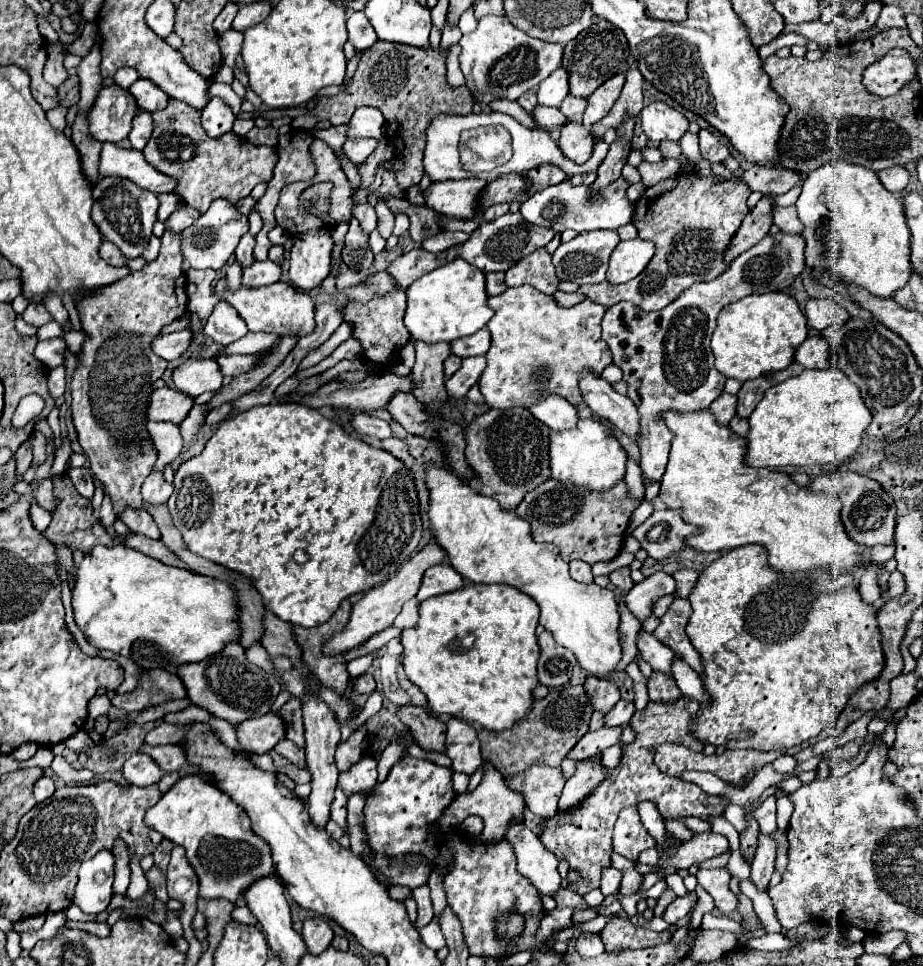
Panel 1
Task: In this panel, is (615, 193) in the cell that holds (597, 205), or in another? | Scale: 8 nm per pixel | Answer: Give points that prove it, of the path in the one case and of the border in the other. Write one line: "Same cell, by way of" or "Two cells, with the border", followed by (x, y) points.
Same cell, by way of (610, 210)

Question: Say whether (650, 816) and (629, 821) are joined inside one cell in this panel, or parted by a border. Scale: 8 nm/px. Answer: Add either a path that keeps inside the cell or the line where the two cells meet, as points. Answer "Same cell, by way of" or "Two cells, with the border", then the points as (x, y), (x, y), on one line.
Two cells, with the border (637, 806), (641, 821), (643, 822), (643, 825), (649, 830), (649, 833), (654, 838), (656, 838), (657, 846)

